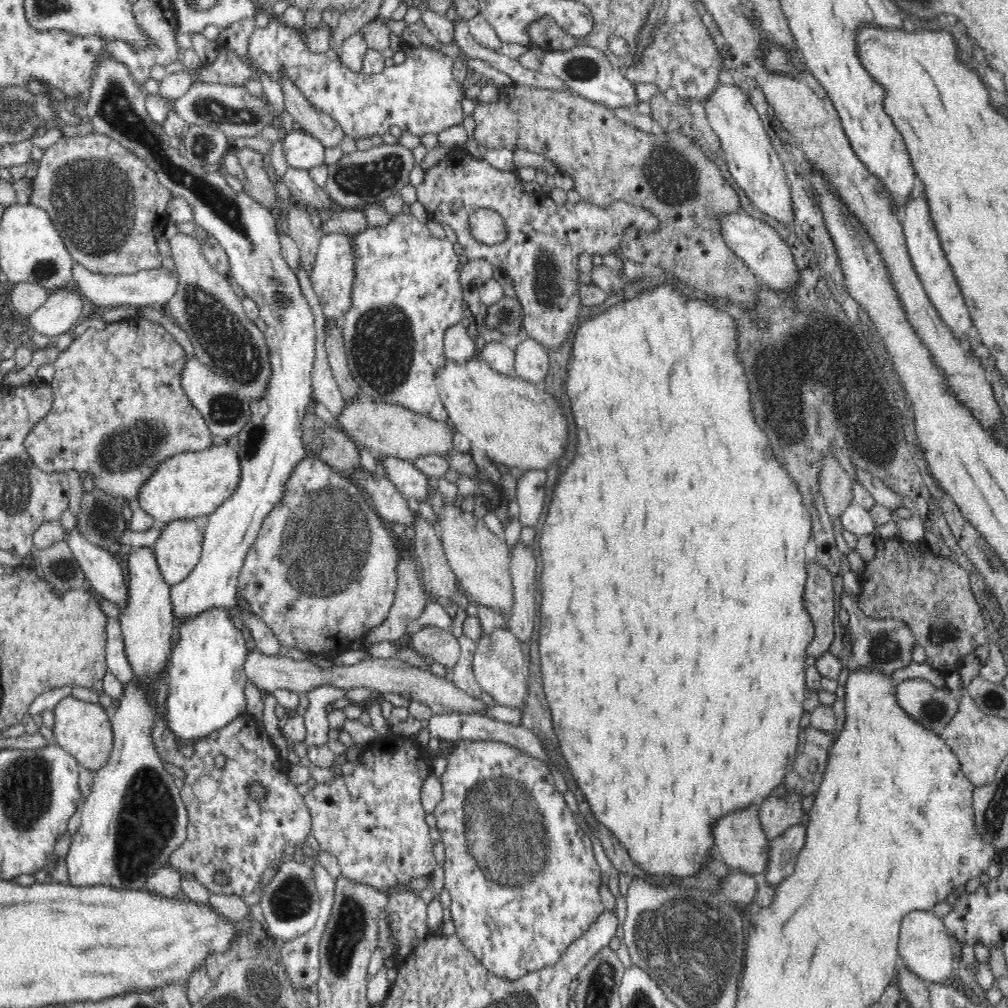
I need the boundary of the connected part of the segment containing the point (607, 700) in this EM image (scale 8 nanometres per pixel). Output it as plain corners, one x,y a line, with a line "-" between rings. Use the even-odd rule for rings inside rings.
665,284
605,312
588,316
573,338
565,388
577,426
576,456
558,476
538,540
540,558
544,560
540,572
538,630
543,691
552,713
560,753
596,820
612,833
628,857
646,874
688,878
698,874
711,859
715,823
731,812
765,800
792,772
793,761
798,758
799,724
805,712
804,661
806,649
815,635
811,616
803,603
807,579
804,546
811,537
810,514
792,478
770,454
766,434
754,422
748,379
742,360
735,355
739,332
729,313
716,309
714,304
708,305
708,301
680,294
675,284
-
734,748
736,766
710,758
718,756
718,760
726,760
732,756
734,760

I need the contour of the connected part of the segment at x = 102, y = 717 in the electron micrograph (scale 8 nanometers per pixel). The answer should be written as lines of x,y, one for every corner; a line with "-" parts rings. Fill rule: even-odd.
69,695
54,708
54,739
65,752
68,752
82,767
92,772
102,768
110,759
113,750
113,729
110,714
100,703
82,702

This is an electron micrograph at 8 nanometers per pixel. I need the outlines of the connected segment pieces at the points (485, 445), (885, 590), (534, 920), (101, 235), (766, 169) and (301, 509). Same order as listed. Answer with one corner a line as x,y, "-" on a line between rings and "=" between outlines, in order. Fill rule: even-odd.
478,356
464,363
446,361
444,369
439,372
438,385
442,393
440,399
447,408
448,418
451,418
454,430
467,436
472,448
486,453
498,464
516,466
524,471
546,471
551,464
556,464
566,452
570,436
568,436
568,420
554,395
537,383
528,382
515,375
495,372
=
878,534
874,535
876,552
873,559
864,560
864,571
859,574
860,581
860,592
856,592
856,608
860,608
860,612
864,612
864,616
872,618
872,620
884,620
885,618
890,619
890,624
907,624
912,629
914,637
916,637
917,644
920,644
926,652
926,664
933,666
937,670
945,673
952,672
958,669
963,658
969,653
975,653
978,647
987,646
987,631
984,627
984,617
982,614
981,606
976,602
975,596
971,591
971,579
968,573
964,571
960,564
956,563
948,557
948,555
939,556
936,552
932,552
927,546
924,540
904,540
899,534
892,536
892,538
884,538
=
460,740
448,756
445,772
439,778
443,796
435,806
437,829
441,834
446,860
443,864
445,874
444,887
451,896
451,920
454,922
455,934
466,948
480,961
489,974
500,979
518,980
532,971
542,970
558,963
567,948
578,940
584,932
594,926
605,908
600,896
600,867
596,863
593,844
584,833
579,821
572,814
563,794
558,792
551,770
540,759
536,759
511,745
495,741
=
96,132
82,137
62,136
55,144
45,149
39,161
37,176
33,178
31,187
32,194
30,195
29,203
44,209
48,213
49,219
52,221
58,234
60,234
60,239
64,241
65,248
68,250
68,253
71,253
72,259
80,263
88,271
100,275
130,275
140,271
162,268
163,258
159,254
156,240
164,233
166,224
168,224
170,219
165,208
170,197
170,192
160,184
157,174
148,166
147,161
137,157
131,149
117,143
116,140
109,136
=
720,82
709,93
708,100
703,106
710,128
718,134
722,142
727,166
736,184
744,190
756,209
792,227
791,192
786,173
778,153
770,143
762,118
750,103
748,96
738,86
=
308,455
296,464
294,472
288,478
283,500
280,500
280,504
275,506
269,516
266,516
256,537
256,542
245,556
242,568
237,576
237,598
243,599
249,610
268,625
269,630
273,632
282,646
293,646
302,651
309,651
316,655
322,654
332,659
336,654
350,650
350,646
355,641
362,641
363,636
370,629
382,624
394,604
395,590
397,589
396,565
400,556
397,554
396,543
394,543
384,525
385,521
370,505
370,500
353,482
342,475
338,475
321,459

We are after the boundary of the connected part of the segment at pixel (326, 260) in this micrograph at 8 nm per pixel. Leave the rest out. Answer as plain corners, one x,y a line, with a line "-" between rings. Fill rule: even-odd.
322,233
310,280
326,318
325,327
340,327
341,330
344,314
350,306
353,272
353,250
349,236
331,233
324,235

